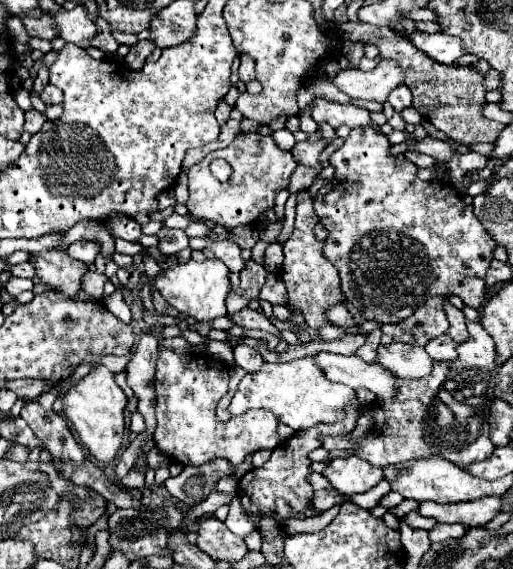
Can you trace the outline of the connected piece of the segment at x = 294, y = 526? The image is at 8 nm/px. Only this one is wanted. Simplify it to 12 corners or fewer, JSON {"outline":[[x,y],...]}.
{"outline":[[337,504],[318,516],[302,520],[291,519],[287,531],[312,533],[333,521]]}

